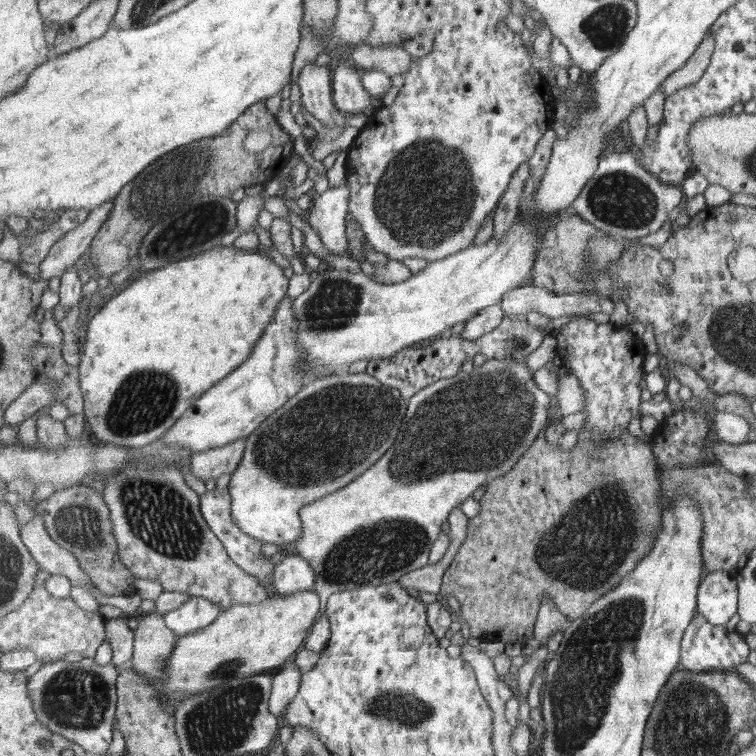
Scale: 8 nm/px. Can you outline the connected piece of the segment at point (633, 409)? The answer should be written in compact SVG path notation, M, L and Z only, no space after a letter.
M578 317L561 326L557 332L556 354L561 358L563 366L573 374L585 391L585 407L587 414L584 425L595 428L595 438L619 438L627 426L631 426L631 420L639 416L641 404L643 404L643 390L641 390L641 378L646 376L642 369L642 362L647 358L647 348L641 343L641 337L633 334L629 328L611 325L611 322L595 322L588 318Z

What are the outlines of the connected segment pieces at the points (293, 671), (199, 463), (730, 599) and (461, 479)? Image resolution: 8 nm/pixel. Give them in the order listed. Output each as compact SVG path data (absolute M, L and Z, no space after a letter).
M293 662L274 674L269 710L275 716L283 717L285 710L300 691L302 678L303 674L299 672L299 668Z
M247 437L225 446L193 453L188 461L191 474L202 486L207 480L215 481L223 474L234 473L245 455L245 449L247 449Z
M731 571L707 573L698 591L698 615L714 626L735 622L738 615L738 581Z
M491 358L479 367L473 368L469 373L460 372L451 378L445 378L438 380L434 384L427 386L424 390L415 394L413 398L409 399L409 408L407 415L403 419L403 425L399 429L399 436L395 441L395 444L375 463L371 466L371 470L367 470L363 474L363 478L357 478L355 482L351 482L351 486L345 486L345 488L336 490L334 493L328 494L326 497L320 498L318 501L312 502L305 508L299 511L301 516L301 522L303 522L303 530L305 533L297 539L294 543L294 554L305 558L315 576L317 576L316 584L314 585L314 592L322 600L322 605L327 606L329 598L340 591L352 590L357 587L363 586L380 586L381 584L391 584L398 582L401 577L423 568L429 564L429 555L431 555L431 548L435 544L435 541L439 539L441 535L441 524L445 520L449 520L451 511L456 509L463 500L471 498L475 490L479 490L479 486L489 486L491 482L499 477L504 477L507 472L511 471L517 461L521 457L525 456L527 449L537 441L537 437L544 436L543 432L551 422L549 418L549 408L555 404L555 399L552 398L547 391L541 390L539 386L536 386L531 369L523 362L515 361L511 359L499 359Z

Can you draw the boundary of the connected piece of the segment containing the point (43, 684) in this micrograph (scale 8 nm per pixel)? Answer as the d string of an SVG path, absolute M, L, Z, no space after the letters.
M85 658L80 662L57 661L44 664L30 676L28 683L38 718L51 731L79 743L88 753L107 754L113 742L120 671L112 663L100 665L95 658Z

